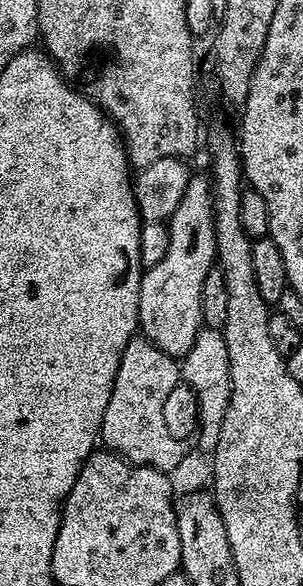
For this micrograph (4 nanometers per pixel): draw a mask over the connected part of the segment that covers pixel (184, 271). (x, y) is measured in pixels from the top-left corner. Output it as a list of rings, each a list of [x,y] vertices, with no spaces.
[[[193,174],[186,185],[186,193],[182,193],[182,201],[178,201],[178,209],[174,209],[172,218],[168,220],[168,236],[170,237],[170,249],[166,249],[166,257],[158,261],[158,265],[147,268],[140,276],[140,296],[138,297],[138,309],[140,310],[139,330],[143,338],[149,339],[155,347],[162,349],[172,359],[183,360],[186,353],[190,353],[190,345],[194,345],[194,337],[202,330],[204,318],[202,317],[202,281],[206,281],[206,273],[214,269],[216,263],[216,229],[214,217],[212,216],[212,184],[207,178]]]

